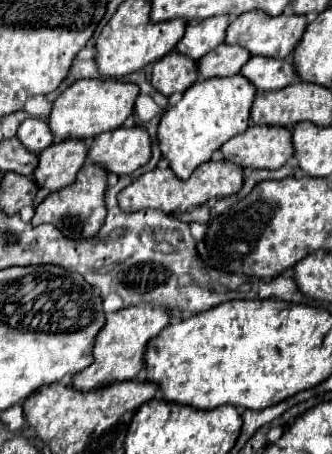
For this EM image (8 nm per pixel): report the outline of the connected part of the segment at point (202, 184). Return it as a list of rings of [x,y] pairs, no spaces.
[[[211,159],[197,167],[189,179],[177,179],[173,171],[167,169],[155,169],[149,173],[143,173],[139,179],[135,179],[129,187],[125,187],[119,193],[119,207],[123,211],[141,211],[141,209],[159,209],[163,213],[175,213],[175,211],[189,211],[197,205],[207,203],[209,199],[217,197],[229,197],[235,195],[243,187],[243,167],[229,163],[225,159]]]

